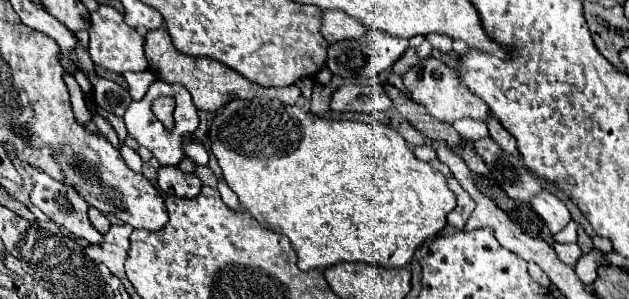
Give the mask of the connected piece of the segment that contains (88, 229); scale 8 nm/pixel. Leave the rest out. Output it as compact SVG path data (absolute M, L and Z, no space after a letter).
M21 163L21 167L27 167L35 179L35 189L31 191L31 203L35 207L39 207L49 219L65 227L75 237L91 243L103 241L103 235L87 219L85 199L71 185L61 185L57 179L33 169L29 163Z

